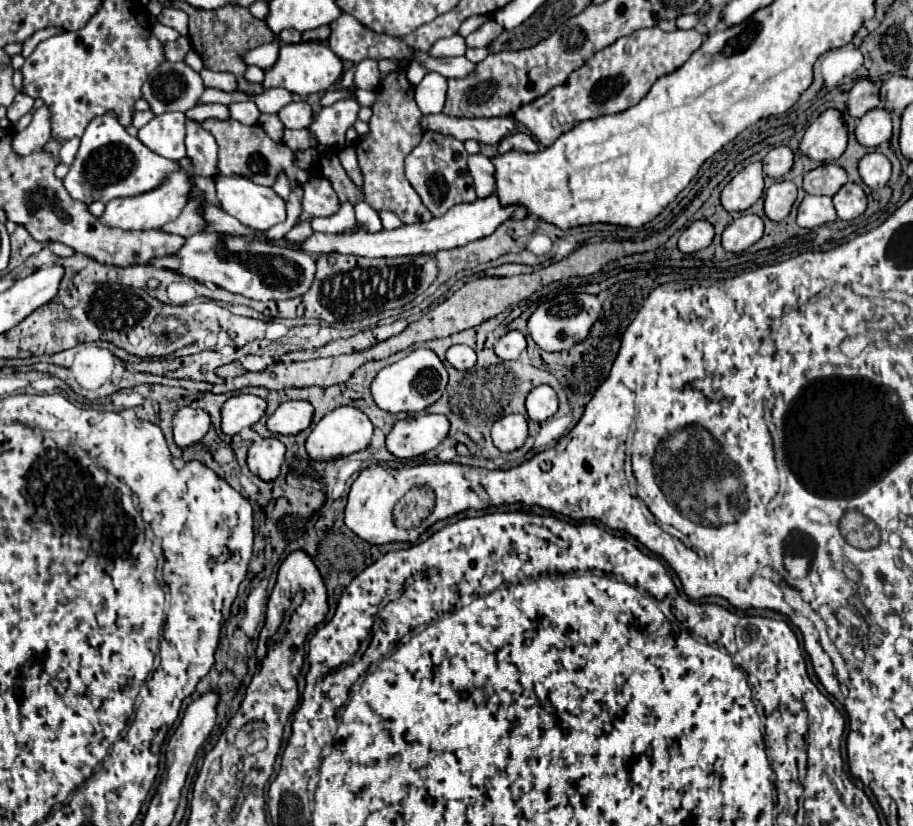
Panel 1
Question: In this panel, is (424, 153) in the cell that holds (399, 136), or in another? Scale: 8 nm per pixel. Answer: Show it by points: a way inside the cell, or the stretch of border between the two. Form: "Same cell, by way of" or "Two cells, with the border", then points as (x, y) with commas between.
Two cells, with the border (424, 131), (421, 142), (405, 158), (404, 167), (407, 180), (409, 180), (415, 192), (421, 197), (423, 204), (425, 204), (434, 217)

